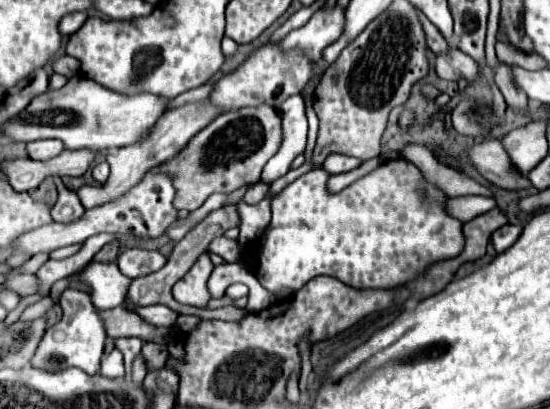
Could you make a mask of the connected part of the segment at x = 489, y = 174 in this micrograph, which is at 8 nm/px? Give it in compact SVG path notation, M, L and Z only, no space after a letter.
M488 139L478 145L474 145L470 151L470 159L474 167L484 175L490 183L502 187L502 189L526 189L530 185L528 177L518 173L516 167L512 167L512 159L504 151L502 143L498 139Z

